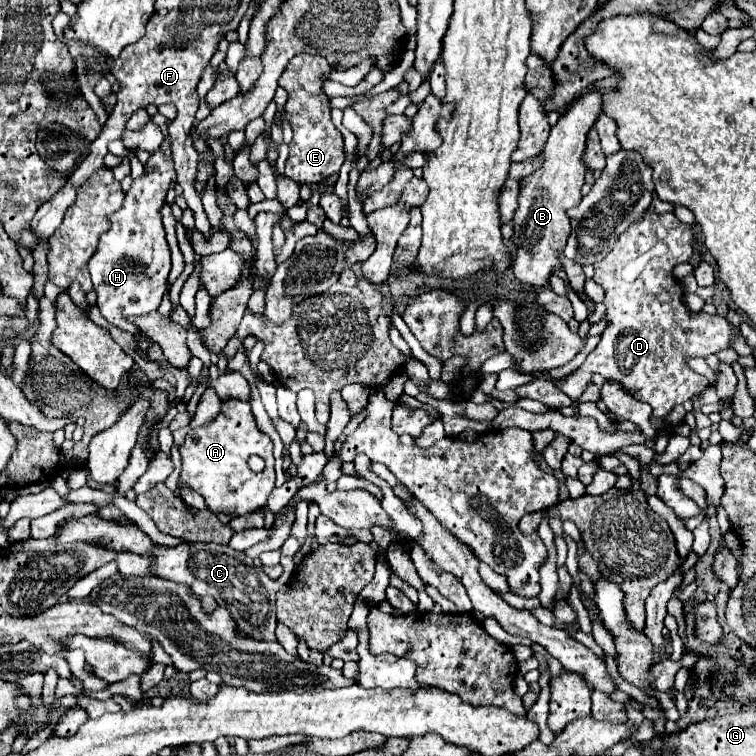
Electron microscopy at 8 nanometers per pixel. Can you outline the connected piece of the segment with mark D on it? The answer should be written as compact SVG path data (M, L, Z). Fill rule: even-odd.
M673 212L665 214L645 214L645 220L639 224L633 224L631 230L621 234L621 240L617 240L615 248L603 258L603 262L595 264L595 276L593 280L603 288L603 304L607 306L607 328L601 334L601 342L597 348L587 356L583 366L569 376L565 382L559 384L559 388L573 400L571 408L575 416L579 416L579 398L585 392L587 384L591 382L591 374L599 372L607 380L621 382L627 392L631 392L637 400L643 400L651 404L651 426L656 430L666 428L664 420L673 410L673 406L683 404L685 400L691 400L693 396L701 394L707 388L707 378L693 372L689 368L691 358L707 358L711 354L717 354L719 350L731 348L733 336L741 334L727 318L711 316L705 312L691 314L691 310L683 302L683 284L673 276L673 268L681 262L689 262L693 256L693 230L689 224L683 224L677 220Z

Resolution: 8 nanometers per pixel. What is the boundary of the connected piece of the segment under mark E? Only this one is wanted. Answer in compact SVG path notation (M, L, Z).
M299 54L291 58L287 70L279 78L279 86L287 90L289 100L285 104L285 118L293 128L293 142L289 144L289 158L285 164L285 176L293 182L319 184L331 174L337 174L343 166L343 136L331 122L331 102L323 92L325 76L335 68L323 58L313 54Z

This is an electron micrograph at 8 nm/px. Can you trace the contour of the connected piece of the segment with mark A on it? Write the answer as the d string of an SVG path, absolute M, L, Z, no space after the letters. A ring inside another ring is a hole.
M235 400L223 402L219 416L211 424L191 430L179 452L183 458L179 484L187 484L197 490L203 496L207 510L215 514L243 516L247 512L265 508L267 498L275 488L273 442L257 428L251 404ZM253 454L259 454L265 460L263 472L253 472L247 466L247 460Z

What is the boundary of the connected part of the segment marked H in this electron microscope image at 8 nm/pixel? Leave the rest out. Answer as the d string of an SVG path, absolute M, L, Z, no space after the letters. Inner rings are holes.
M161 152L151 154L149 162L145 164L145 176L139 180L133 180L133 186L125 194L123 208L111 216L111 228L101 236L99 248L93 254L93 258L89 260L91 280L93 280L93 288L97 292L97 306L103 314L103 318L107 318L113 326L117 326L121 330L129 330L129 332L139 330L133 322L129 322L129 318L137 318L137 316L155 312L161 304L165 290L167 290L167 276L171 270L171 250L165 240L165 230L161 224L159 210L165 202L165 194L167 194L167 188L171 182L175 182L173 162L163 158Z

